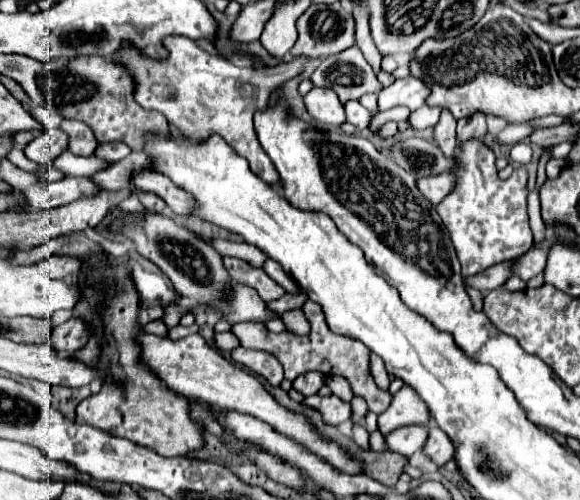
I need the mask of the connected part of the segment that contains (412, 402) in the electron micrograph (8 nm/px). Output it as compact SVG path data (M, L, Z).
M403 385L401 391L395 393L391 405L385 413L379 415L379 431L383 435L389 435L391 431L405 427L405 425L425 425L429 423L429 409L427 405L409 389Z

